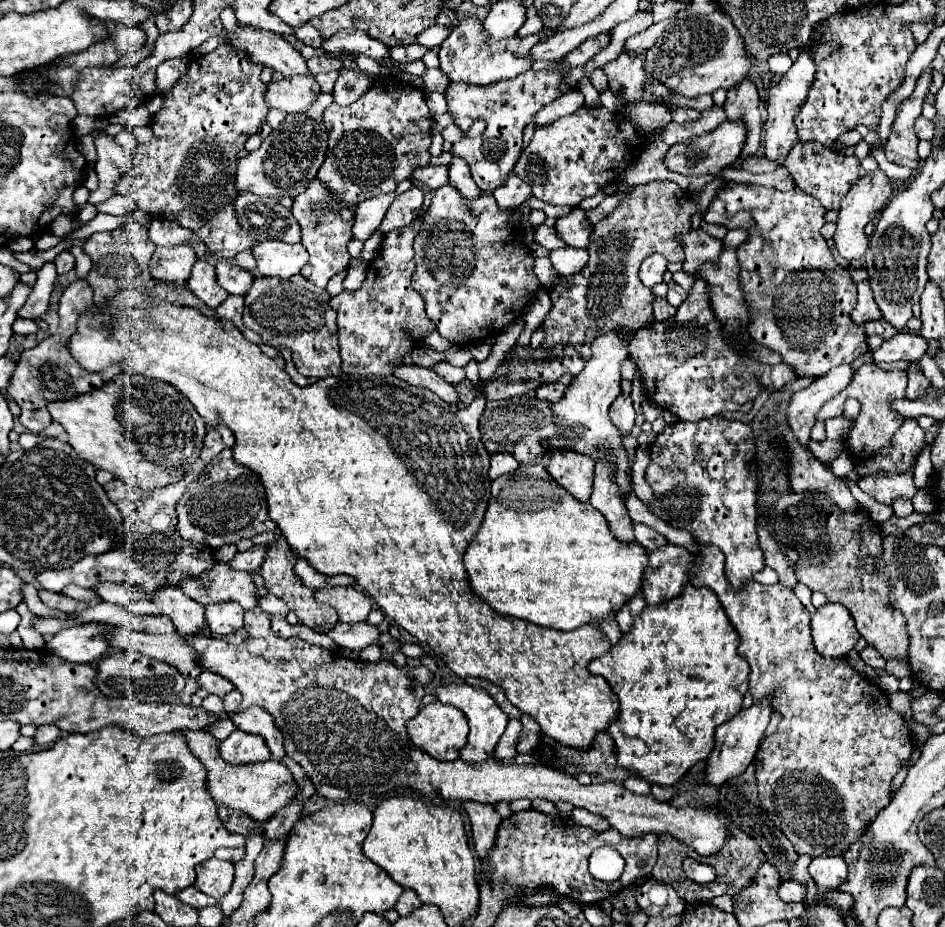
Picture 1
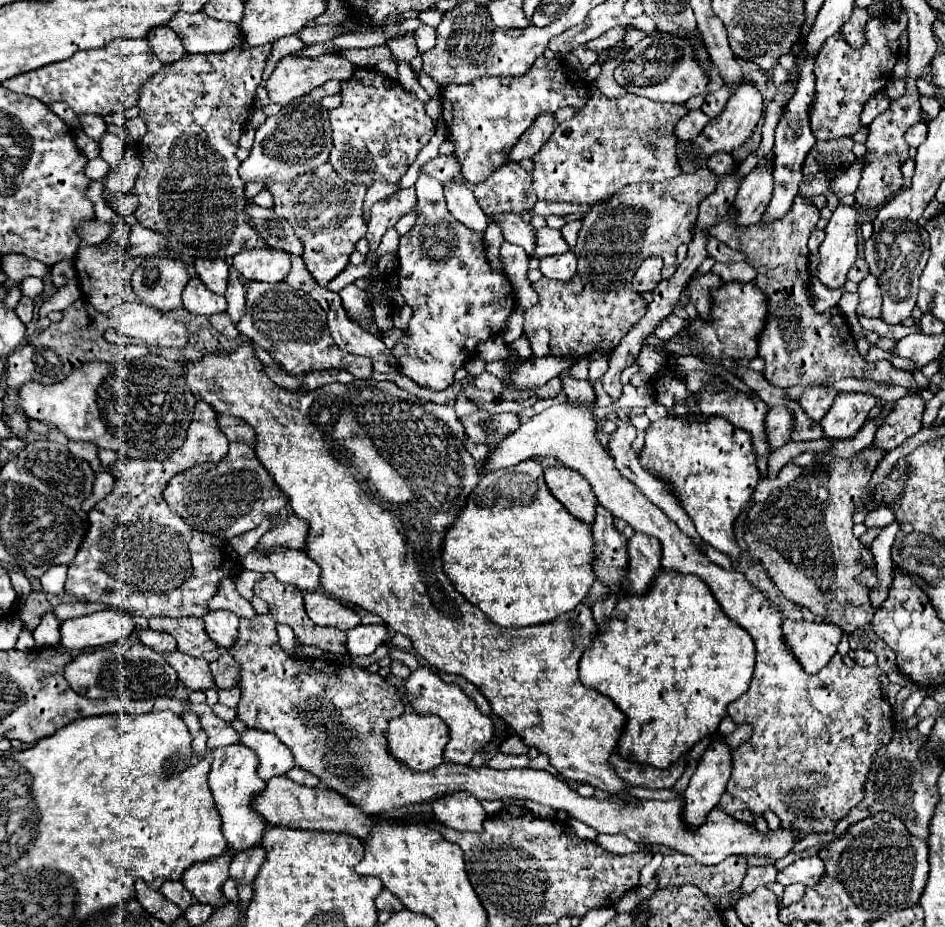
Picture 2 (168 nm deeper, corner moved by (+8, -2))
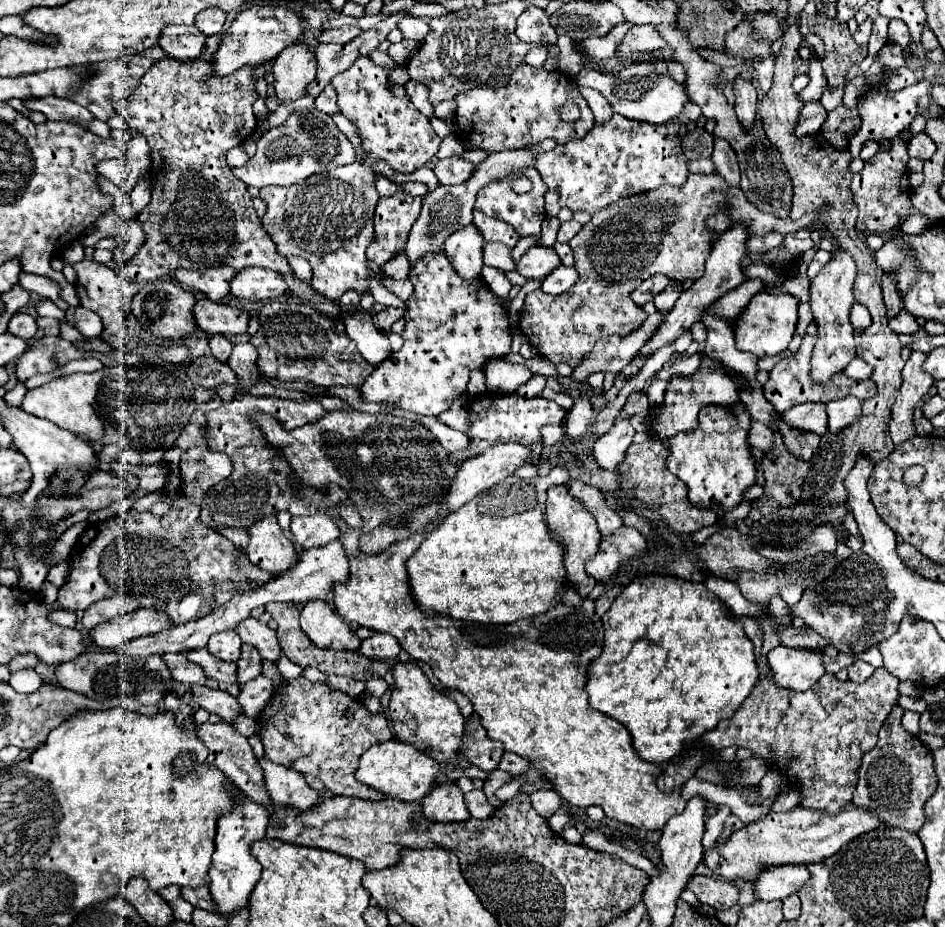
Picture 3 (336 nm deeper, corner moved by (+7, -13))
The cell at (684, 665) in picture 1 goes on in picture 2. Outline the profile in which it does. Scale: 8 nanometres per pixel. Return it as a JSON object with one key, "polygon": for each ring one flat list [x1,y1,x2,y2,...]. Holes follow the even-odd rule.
{"polygon":[[661,570,645,594,625,594,609,614,607,626,597,628,591,646,581,656,579,680,587,688,609,696,627,716,619,756,655,768,669,768,697,740,717,732,719,722,727,716,727,704,749,690,753,666,753,638,737,622,731,622,705,582,699,576]]}

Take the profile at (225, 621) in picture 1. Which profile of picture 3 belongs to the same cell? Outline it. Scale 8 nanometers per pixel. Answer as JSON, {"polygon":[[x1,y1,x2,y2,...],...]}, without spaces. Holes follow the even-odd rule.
{"polygon":[[224,631,224,633,216,633,216,637,210,637,206,649,222,661,238,661,240,645,242,641,236,631]]}

